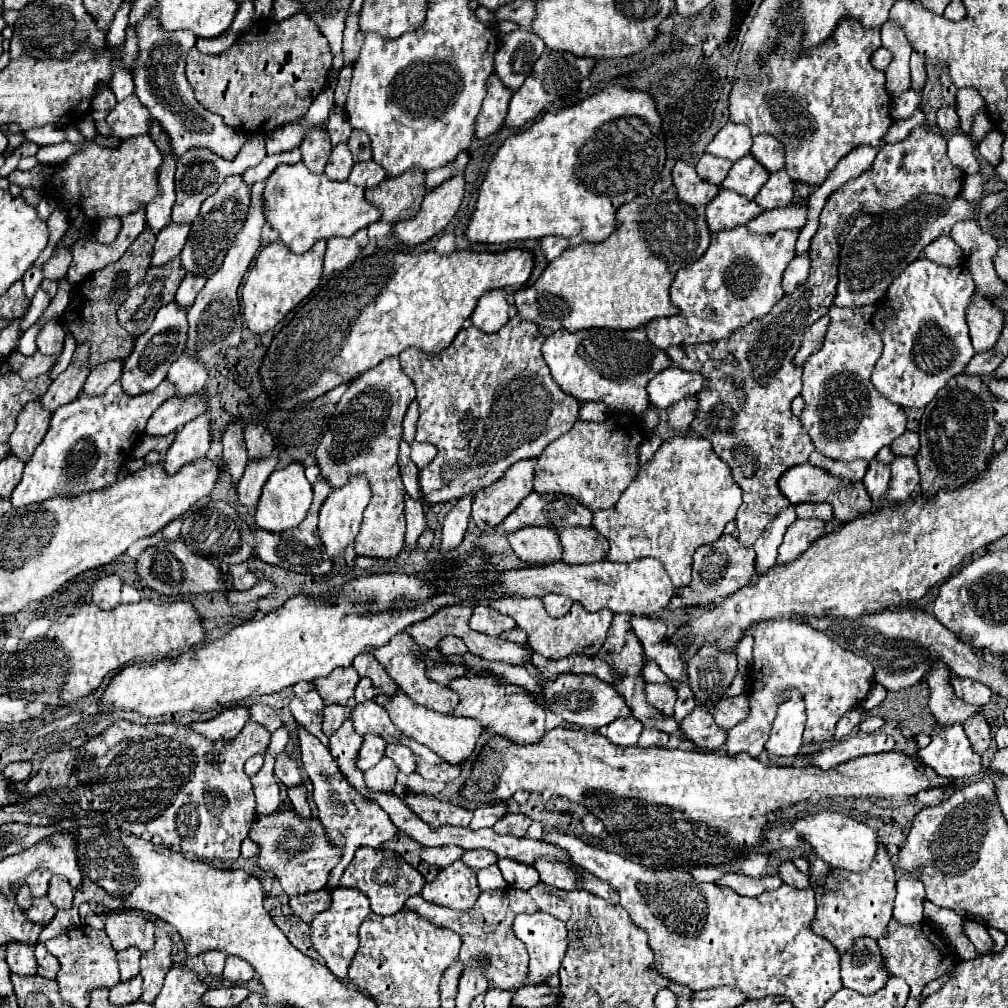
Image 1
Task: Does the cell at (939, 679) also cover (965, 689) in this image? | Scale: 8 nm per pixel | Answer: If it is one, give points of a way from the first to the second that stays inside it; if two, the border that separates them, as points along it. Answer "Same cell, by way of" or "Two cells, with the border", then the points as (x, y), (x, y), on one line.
Two cells, with the border (951, 676), (950, 685), (953, 687), (955, 696), (957, 696), (958, 699), (961, 699), (963, 702), (966, 702), (967, 704), (974, 704), (982, 707)

